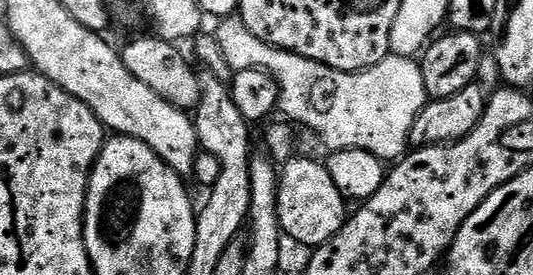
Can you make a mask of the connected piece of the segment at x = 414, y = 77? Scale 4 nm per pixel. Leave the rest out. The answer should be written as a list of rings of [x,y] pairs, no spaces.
[[[240,16],[220,19],[216,25],[215,50],[221,53],[230,71],[267,71],[281,89],[279,106],[290,118],[286,119],[314,130],[330,151],[362,149],[382,160],[397,160],[410,149],[411,124],[415,124],[415,116],[419,116],[427,101],[420,61],[390,52],[370,70],[348,74],[259,40]]]

